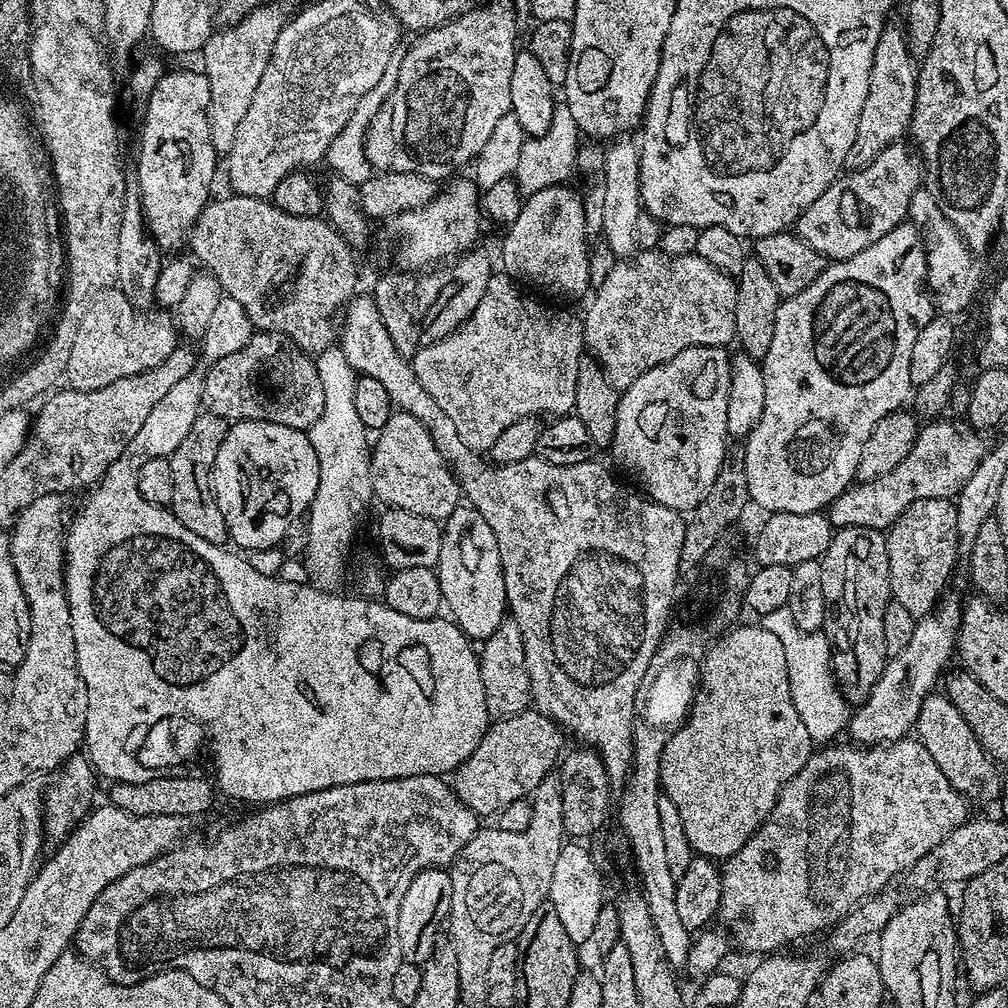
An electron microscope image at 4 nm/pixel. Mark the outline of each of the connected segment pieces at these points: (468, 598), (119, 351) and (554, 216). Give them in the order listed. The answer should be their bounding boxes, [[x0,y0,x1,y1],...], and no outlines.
[[435,506,508,642],[66,286,178,392],[503,183,590,296]]

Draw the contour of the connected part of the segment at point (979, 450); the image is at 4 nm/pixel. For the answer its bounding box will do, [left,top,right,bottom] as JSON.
[826,418,986,530]

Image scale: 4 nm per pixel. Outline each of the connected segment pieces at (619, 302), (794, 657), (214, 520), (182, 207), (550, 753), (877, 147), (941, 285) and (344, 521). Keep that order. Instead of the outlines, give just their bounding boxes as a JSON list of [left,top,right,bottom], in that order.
[[583,250,738,389],[759,608,850,746],[168,410,230,546],[134,71,218,250],[450,706,566,817],[847,26,918,170],[908,186,984,313],[303,344,374,590]]

